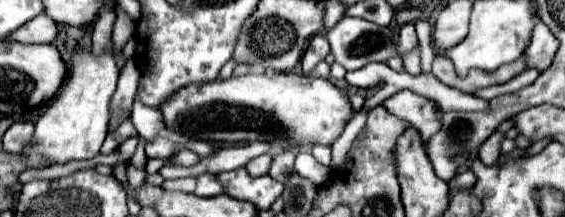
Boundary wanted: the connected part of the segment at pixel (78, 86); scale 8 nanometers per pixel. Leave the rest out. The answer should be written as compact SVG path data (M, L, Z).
M77 47L77 51L71 55L67 77L57 97L35 123L35 145L23 151L23 155L27 155L29 169L41 169L43 159L47 159L47 165L53 165L67 163L71 159L93 159L99 153L109 127L109 105L115 93L117 75L119 67L111 53L95 55L91 47Z

